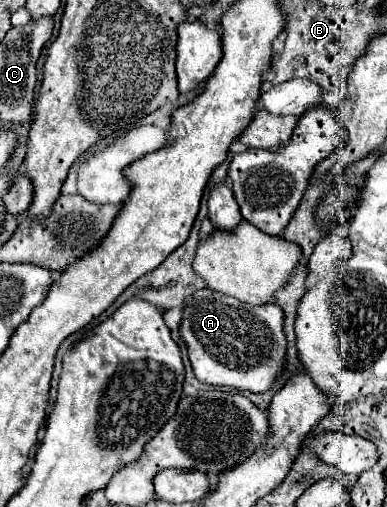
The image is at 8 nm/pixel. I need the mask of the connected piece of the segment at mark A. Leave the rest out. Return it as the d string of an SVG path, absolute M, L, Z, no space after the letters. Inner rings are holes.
M208 287L196 291L184 305L180 323L180 335L186 341L196 379L234 391L264 393L270 389L286 361L282 321L284 313L274 303L254 307Z

